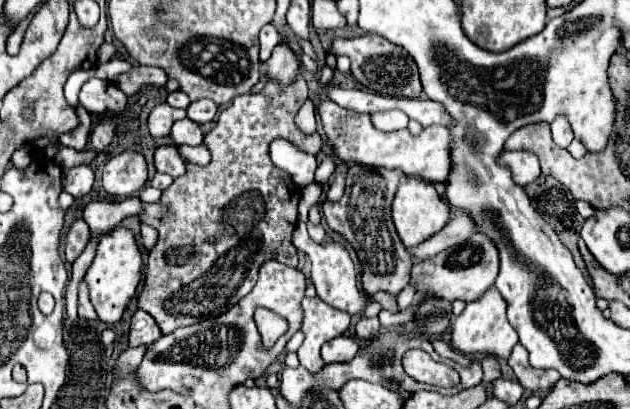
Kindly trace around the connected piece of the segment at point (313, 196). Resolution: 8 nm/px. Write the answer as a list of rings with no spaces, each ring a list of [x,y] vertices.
[[[313,182],[311,186],[307,186],[301,190],[301,200],[299,200],[299,222],[309,222],[309,210],[311,206],[315,206],[323,194],[325,186],[319,182]]]

